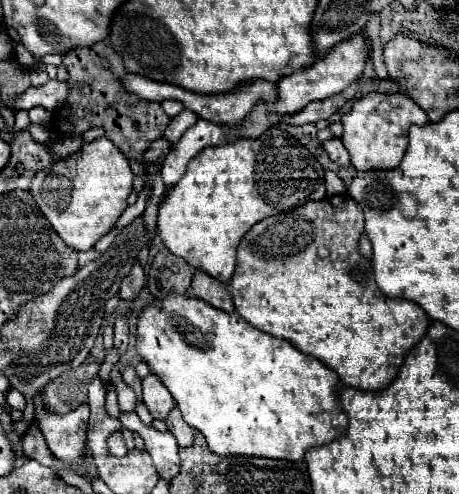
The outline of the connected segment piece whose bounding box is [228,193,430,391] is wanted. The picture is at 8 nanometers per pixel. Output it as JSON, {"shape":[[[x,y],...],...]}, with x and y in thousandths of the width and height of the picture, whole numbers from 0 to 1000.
{"shape":[[[754,391],[580,439],[527,480],[514,516],[514,549],[497,577],[514,634],[545,658],[597,682],[627,686],[636,698],[654,702],[654,711],[684,719],[732,751],[754,783],[824,791],[863,763],[880,719],[928,674],[937,642],[911,613],[889,605],[850,605],[819,581],[810,549],[793,545],[780,512],[789,472],[793,435],[784,415]]]}

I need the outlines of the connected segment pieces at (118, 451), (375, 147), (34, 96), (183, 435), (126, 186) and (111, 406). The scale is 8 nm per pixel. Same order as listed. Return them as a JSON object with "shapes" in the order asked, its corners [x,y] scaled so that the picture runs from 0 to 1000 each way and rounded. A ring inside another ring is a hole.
{"shapes":[[[[248,872],[248,877],[235,885],[235,917],[240,917],[244,925],[270,925],[275,913],[279,913],[279,909],[275,909],[266,872]]],[[[802,188],[771,204],[758,229],[745,229],[741,249],[749,257],[741,281],[776,342],[858,342],[871,334],[885,306],[889,257],[898,249],[924,253],[932,237],[924,221],[880,188]]],[[[105,164],[92,176],[65,176],[48,192],[31,200],[35,221],[65,221],[78,213],[92,213],[100,225],[118,229],[139,213],[139,200],[148,200],[148,184],[157,184],[157,172],[148,164]]],[[[379,824],[366,844],[362,844],[362,860],[366,860],[366,872],[388,889],[388,901],[392,905],[410,905],[418,901],[418,881],[423,881],[423,868],[397,848],[397,836]]],[[[218,277],[183,289],[174,306],[113,326],[105,342],[83,346],[70,358],[65,391],[139,492],[166,508],[192,508],[248,460],[275,423],[275,399],[288,387],[288,358],[279,322],[266,306],[231,277]]],[[[240,775],[240,783],[231,787],[231,832],[240,844],[257,844],[261,828],[257,828],[257,808],[253,808],[253,783]]]]}

